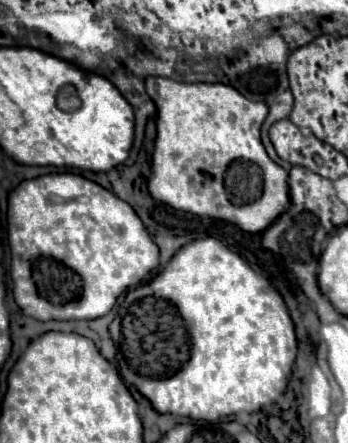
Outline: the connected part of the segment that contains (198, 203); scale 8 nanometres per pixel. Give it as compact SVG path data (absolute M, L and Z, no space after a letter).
M148 78L146 92L158 110L158 134L148 182L154 200L174 210L226 220L252 234L264 232L290 206L288 172L268 158L260 140L260 124L268 114L264 102L252 102L226 84L186 84L170 78Z

